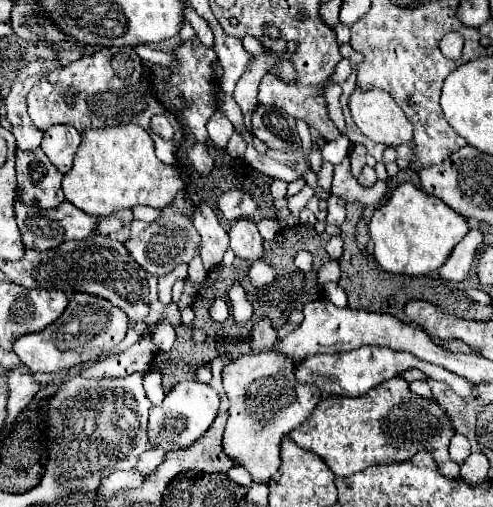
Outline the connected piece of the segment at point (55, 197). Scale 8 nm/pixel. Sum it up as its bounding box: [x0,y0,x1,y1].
[17,149,65,209]

